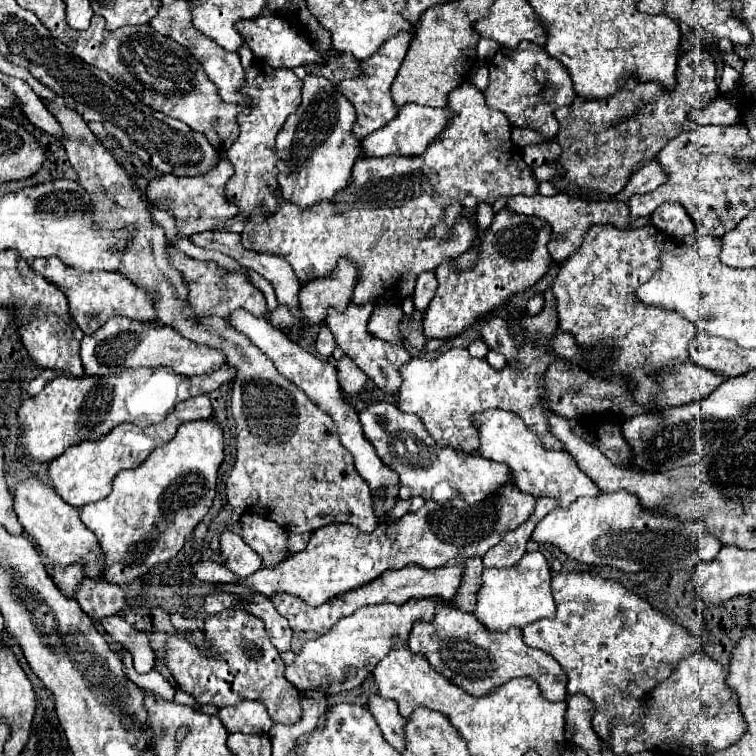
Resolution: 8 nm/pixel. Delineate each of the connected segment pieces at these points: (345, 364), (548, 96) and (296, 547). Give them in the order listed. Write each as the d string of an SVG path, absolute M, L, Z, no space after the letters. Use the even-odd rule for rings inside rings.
M342 357L338 361L338 381L346 395L360 395L368 389L368 377L356 367L356 363L352 363L350 357Z
M522 41L516 49L500 49L492 57L488 71L490 83L484 91L488 107L502 111L514 127L530 127L538 129L538 133L546 133L546 137L556 137L558 121L554 111L572 105L576 99L568 69L560 61L550 57L544 47Z
M290 533L288 549L290 549L290 551L294 551L294 553L296 553L296 551L302 551L302 549L308 545L309 540L309 533L302 533L302 535L292 535L292 533Z

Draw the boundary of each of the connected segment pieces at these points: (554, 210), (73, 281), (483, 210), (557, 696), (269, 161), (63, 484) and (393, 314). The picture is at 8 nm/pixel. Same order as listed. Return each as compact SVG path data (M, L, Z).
M560 193L560 195L554 195L554 197L544 197L544 195L532 195L532 197L526 197L526 195L514 195L506 201L506 207L514 213L524 213L524 215L532 215L532 217L542 217L546 223L550 223L554 237L550 243L548 243L548 249L550 249L550 255L556 263L568 259L578 247L580 243L584 241L586 237L586 231L596 225L596 223L610 223L610 225L616 225L616 227L640 227L640 225L650 225L650 217L644 217L644 219L638 219L638 221L630 221L628 217L628 207L624 203L620 203L618 207L618 201L584 201L584 199L574 199L570 201L570 197L566 197L566 193Z
M58 257L52 259L36 259L32 263L32 269L38 271L46 281L58 285L64 289L70 305L70 315L76 319L78 327L84 331L84 335L92 335L98 327L102 327L110 317L124 315L128 319L138 321L152 321L156 319L156 307L152 293L132 285L132 281L120 273L80 273L78 269L64 265Z
M482 203L476 212L477 227L479 230L479 236L482 236L492 223L494 213L492 213L492 207Z
M438 603L436 617L430 623L416 623L408 647L412 653L422 653L430 665L444 675L448 681L470 693L472 697L490 695L496 687L508 683L516 677L534 679L548 701L564 701L566 699L566 675L560 663L554 661L544 651L532 649L522 641L522 629L510 627L504 633L496 633L486 629L480 621L476 621L470 613L460 613L458 609L450 609L444 603Z
M252 63L244 69L244 85L240 87L240 93L248 95L252 99L252 111L248 115L238 115L240 123L240 137L238 141L228 149L228 159L234 165L234 175L230 177L226 185L226 197L238 205L242 211L238 217L228 221L228 231L242 231L244 223L250 219L252 211L262 207L270 207L276 201L276 189L278 189L278 167L276 167L276 153L272 145L276 143L276 135L282 129L288 115L292 115L300 105L300 91L302 91L302 79L294 75L292 69L272 69L260 63Z
M198 395L188 401L182 401L176 405L176 409L158 425L150 427L138 427L138 425L118 425L108 435L96 441L84 441L72 449L66 449L60 457L56 457L50 463L50 479L56 489L56 493L62 495L64 501L72 503L72 507L84 507L86 503L94 503L98 499L104 499L112 491L112 481L118 471L122 469L136 469L144 459L160 445L170 441L176 435L176 429L184 421L198 421L208 419L212 415L210 399L208 395Z
M378 303L368 321L368 331L378 339L386 339L386 341L404 345L404 341L400 341L396 333L400 319L402 319L402 307L390 305L390 303Z

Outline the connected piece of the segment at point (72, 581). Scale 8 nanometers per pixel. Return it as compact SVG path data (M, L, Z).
M72 565L72 567L54 567L54 583L60 587L60 591L66 597L74 597L76 593L76 585L84 579L84 571L80 565Z

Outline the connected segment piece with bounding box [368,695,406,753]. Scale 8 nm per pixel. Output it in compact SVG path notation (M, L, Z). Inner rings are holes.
M378 695L370 697L370 713L378 721L380 731L384 733L384 739L398 751L402 753L406 749L406 739L404 739L404 725L406 719L398 713L398 707L394 701L380 699Z

